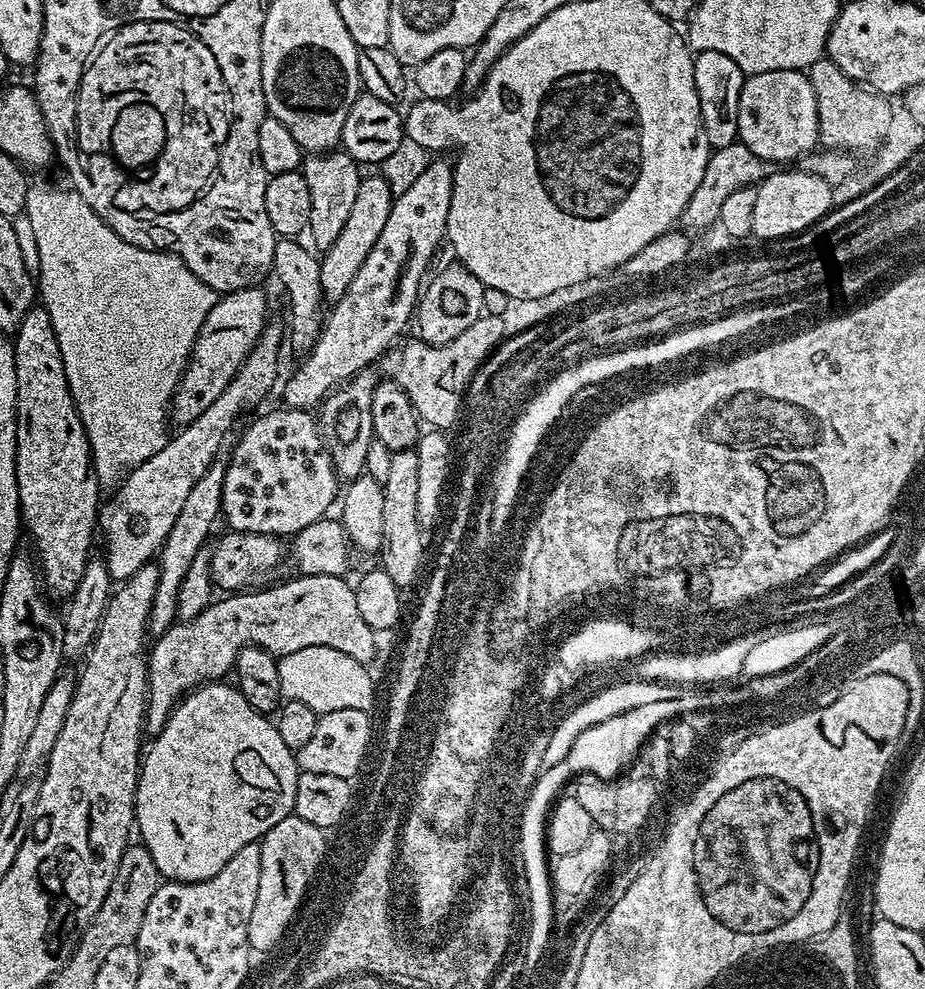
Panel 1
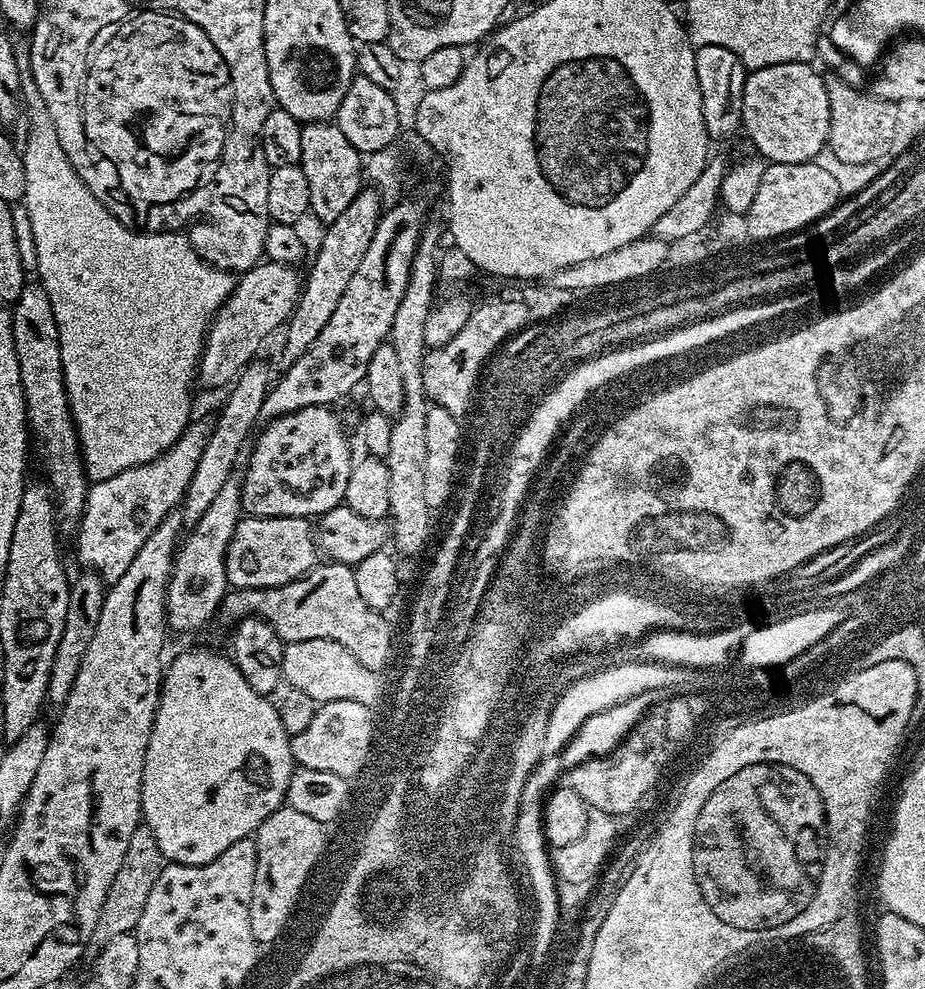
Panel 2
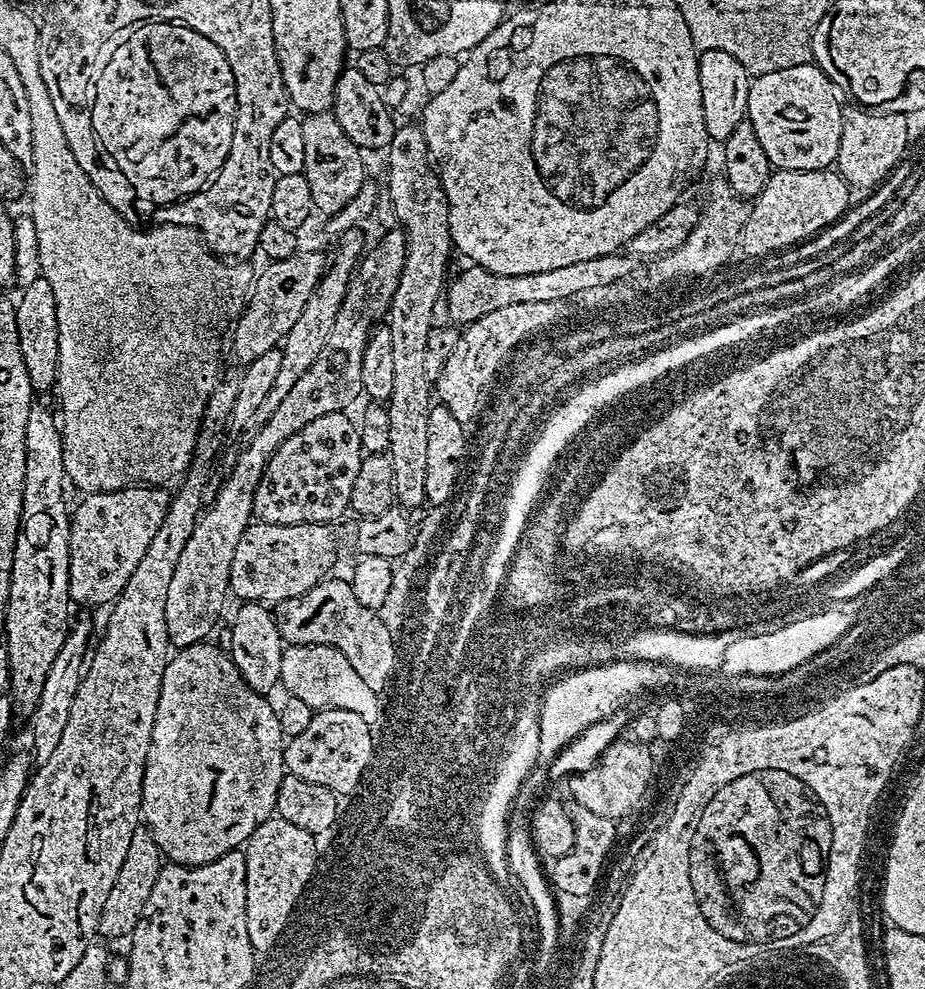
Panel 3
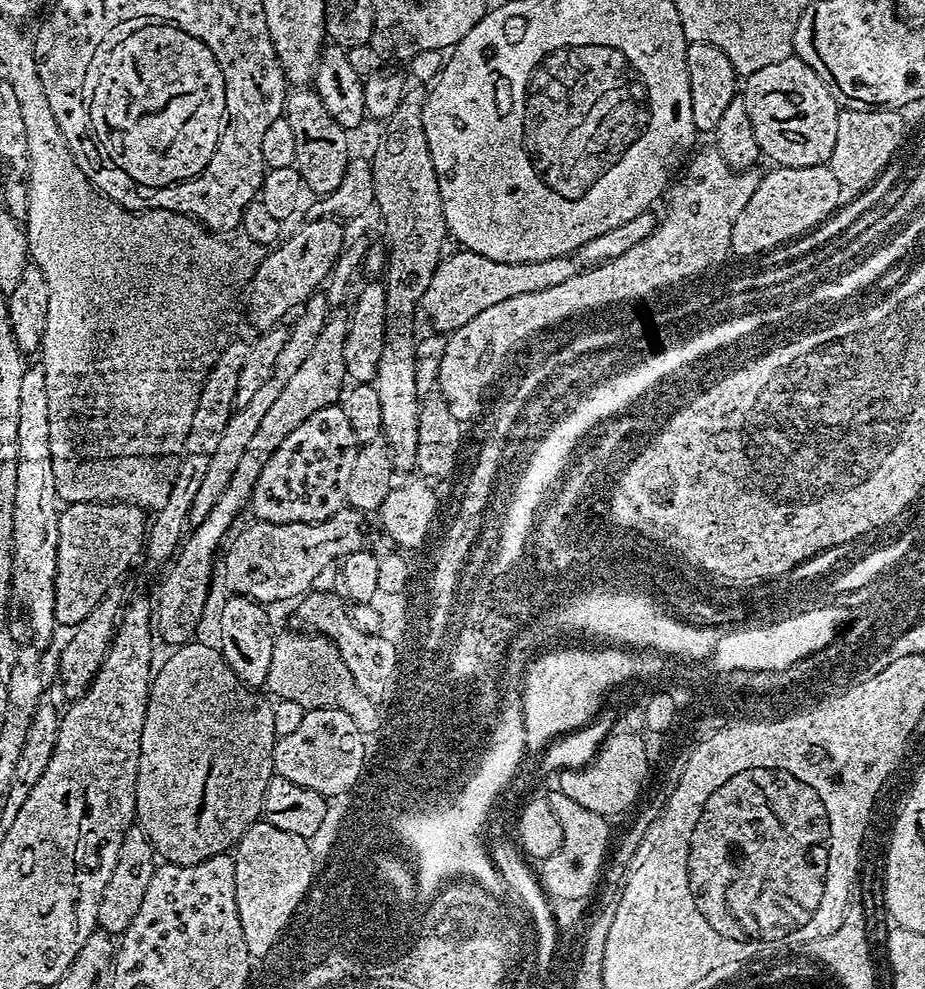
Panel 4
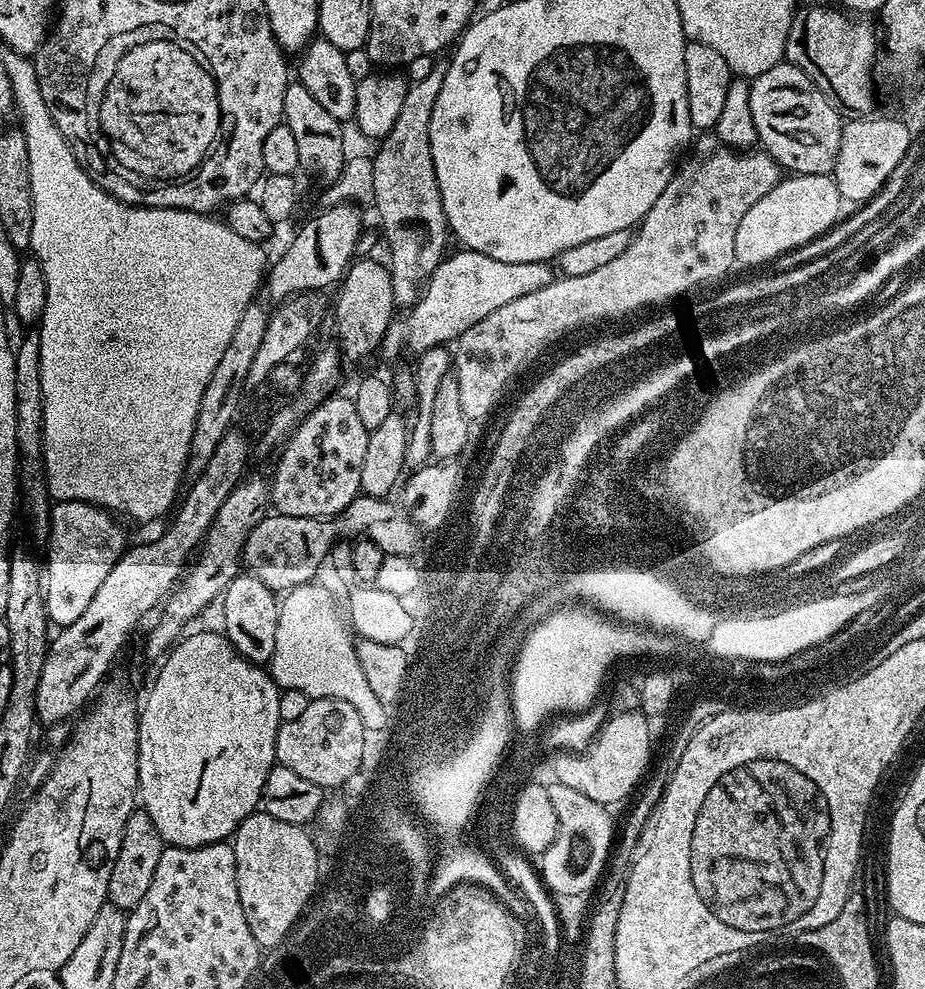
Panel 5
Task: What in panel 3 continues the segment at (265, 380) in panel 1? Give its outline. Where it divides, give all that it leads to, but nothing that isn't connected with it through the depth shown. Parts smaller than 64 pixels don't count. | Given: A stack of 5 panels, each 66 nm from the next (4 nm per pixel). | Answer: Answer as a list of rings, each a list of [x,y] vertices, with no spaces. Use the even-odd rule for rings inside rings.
[[[129,486],[113,492],[90,492],[70,512],[68,599],[80,604],[111,605],[126,586],[134,566],[142,562],[162,518],[170,492],[164,486]]]

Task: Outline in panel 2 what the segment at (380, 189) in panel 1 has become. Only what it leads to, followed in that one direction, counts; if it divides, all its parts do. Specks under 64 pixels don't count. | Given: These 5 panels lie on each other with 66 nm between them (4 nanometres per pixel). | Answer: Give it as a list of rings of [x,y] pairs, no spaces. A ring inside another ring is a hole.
[[[362,190],[354,202],[350,202],[350,206],[343,214],[332,225],[325,227],[320,248],[310,268],[310,274],[303,283],[301,296],[297,300],[297,308],[289,316],[284,330],[284,335],[286,334],[284,352],[288,361],[294,362],[304,356],[317,340],[318,334],[325,329],[331,315],[334,314],[335,307],[338,306],[339,299],[342,298],[343,291],[350,284],[351,278],[354,278],[359,263],[370,248],[381,215],[382,207],[377,193],[372,190],[369,192]]]

